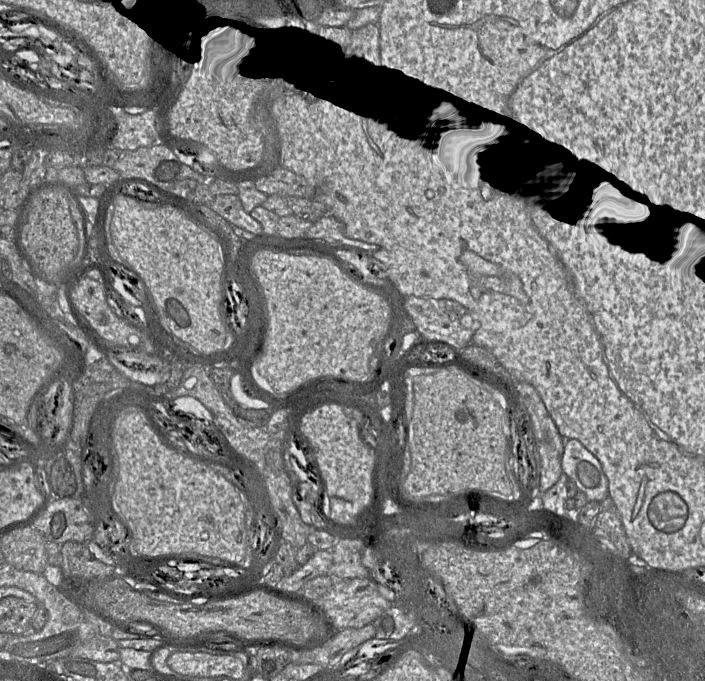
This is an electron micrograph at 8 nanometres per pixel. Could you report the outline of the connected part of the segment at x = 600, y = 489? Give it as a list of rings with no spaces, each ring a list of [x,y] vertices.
[[[569,439],[562,456],[562,472],[589,501],[601,502],[608,494],[608,479],[599,460],[578,440]]]

